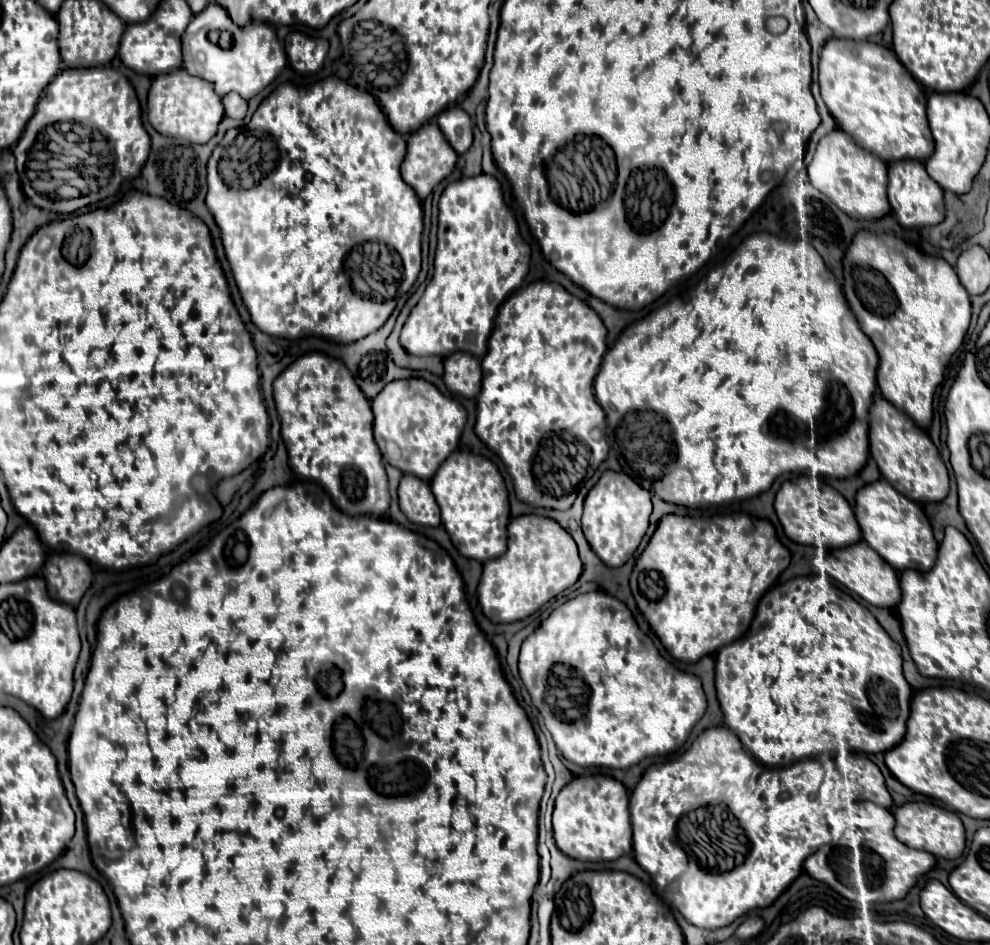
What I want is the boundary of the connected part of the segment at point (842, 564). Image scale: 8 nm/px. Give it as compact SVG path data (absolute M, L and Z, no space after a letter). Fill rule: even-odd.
M860 541L844 549L834 549L830 553L830 559L832 559L832 565L836 567L828 567L826 569L828 575L834 577L844 587L848 587L852 593L860 595L870 605L882 607L882 609L894 609L900 603L902 591L898 585L898 573L872 547L868 547L866 541Z

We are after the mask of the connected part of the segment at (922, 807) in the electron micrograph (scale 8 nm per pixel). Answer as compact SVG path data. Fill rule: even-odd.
M906 803L902 807L896 807L894 811L896 817L896 837L912 847L912 849L920 849L920 851L928 851L934 857L944 857L944 859L958 859L962 857L964 849L966 849L966 833L964 833L964 825L960 821L960 817L954 811L948 811L944 807L938 807L934 803Z

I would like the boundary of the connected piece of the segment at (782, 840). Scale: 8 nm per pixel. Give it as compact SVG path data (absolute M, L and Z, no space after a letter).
M710 727L702 735L694 739L694 743L676 759L664 765L652 765L642 775L640 783L634 787L630 795L630 817L632 817L632 829L634 829L634 857L640 863L640 867L650 873L650 877L656 883L658 895L672 905L676 911L680 911L688 923L702 927L702 929L720 929L736 921L738 917L746 915L752 909L764 909L772 905L778 895L790 887L790 883L800 875L802 865L806 857L810 857L818 847L830 843L830 831L824 817L824 811L820 807L818 789L824 783L824 767L818 759L802 759L798 763L792 763L790 767L766 767L764 763L758 763L754 757L746 753L740 739L728 729L728 727Z

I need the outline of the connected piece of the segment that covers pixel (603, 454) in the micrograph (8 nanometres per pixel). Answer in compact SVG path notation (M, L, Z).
M536 281L530 283L522 289L518 289L510 299L506 299L506 303L502 303L498 317L496 317L496 325L494 331L488 339L488 353L482 359L482 391L478 395L478 419L476 419L476 435L502 459L502 463L506 465L512 481L514 481L514 491L516 497L528 505L536 505L536 507L546 507L546 509L558 509L558 511L566 511L572 507L580 485L584 483L584 479L588 477L590 471L596 471L600 467L602 461L606 461L608 457L608 449L610 445L604 439L604 429L606 429L606 421L604 421L604 411L598 405L596 397L594 397L594 377L600 369L602 357L606 353L606 327L600 321L600 317L596 315L594 309L590 309L584 301L580 301L578 297L570 295L562 285L558 283L546 283L546 281Z

